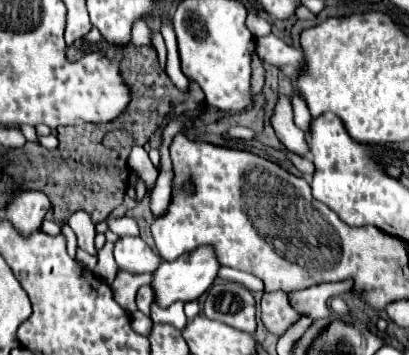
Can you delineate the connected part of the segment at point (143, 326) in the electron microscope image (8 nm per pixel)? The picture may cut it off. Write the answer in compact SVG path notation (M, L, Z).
M134 312L134 314L132 314L132 330L134 330L134 332L146 336L150 328L152 328L152 320L150 320L148 316L144 316L142 312Z

